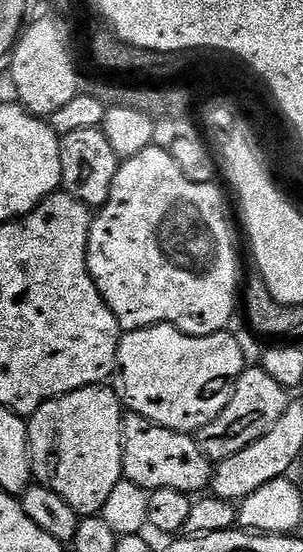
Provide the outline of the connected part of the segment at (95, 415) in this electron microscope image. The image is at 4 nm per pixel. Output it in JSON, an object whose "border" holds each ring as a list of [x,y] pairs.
{"border":[[[111,385],[87,386],[42,404],[27,419],[32,477],[58,492],[81,516],[103,511],[110,492],[124,478],[124,416],[120,395]]]}

